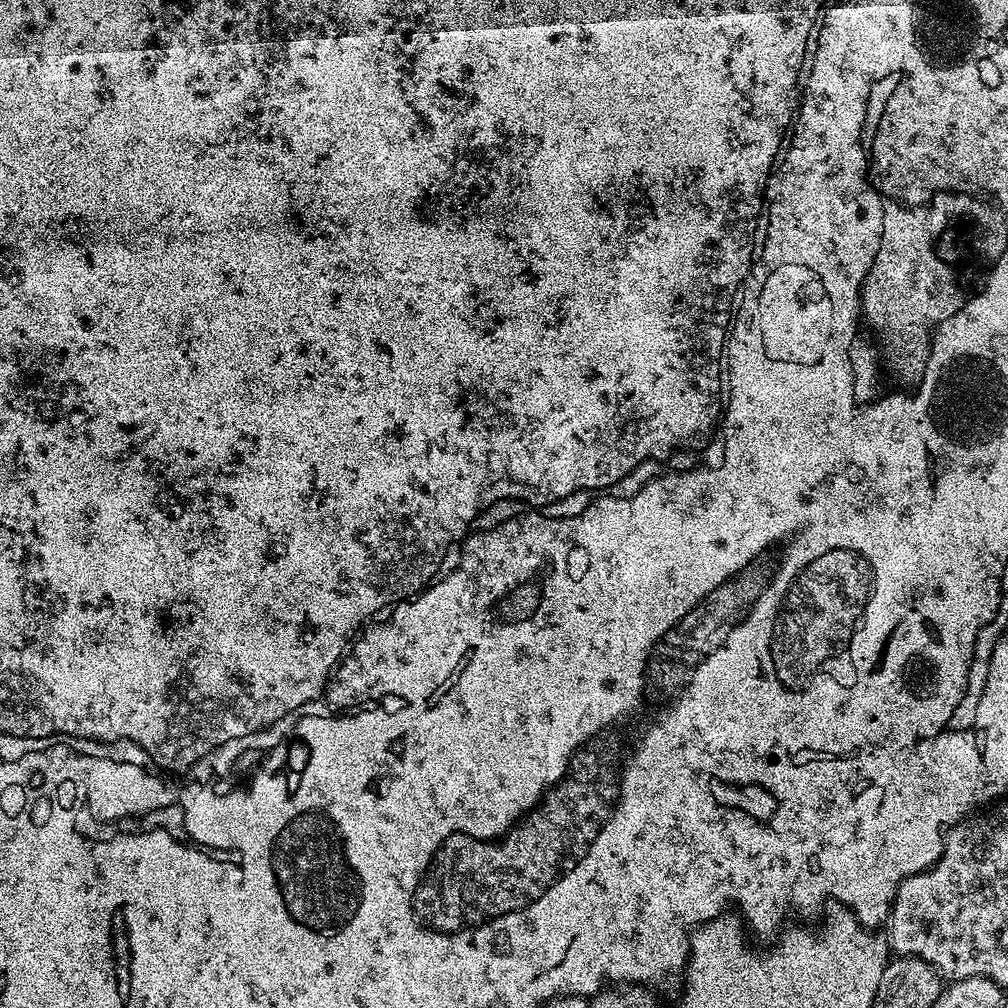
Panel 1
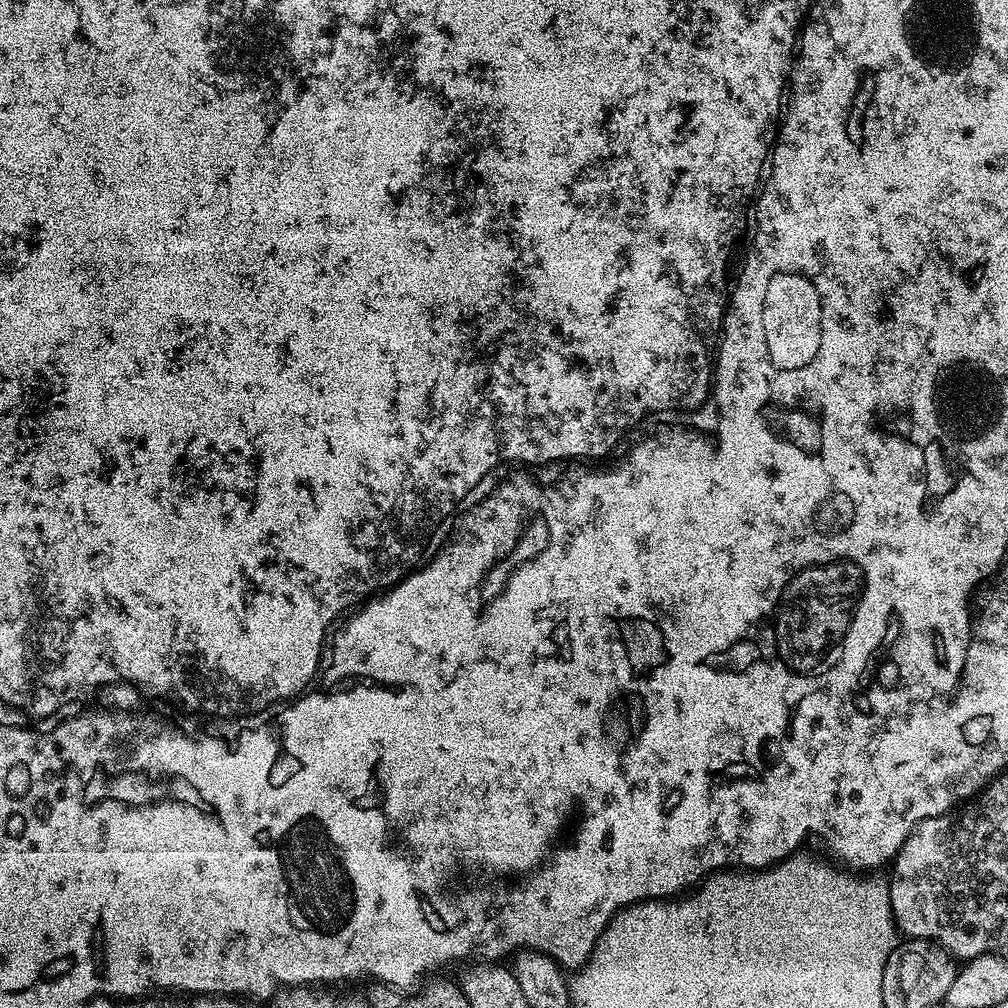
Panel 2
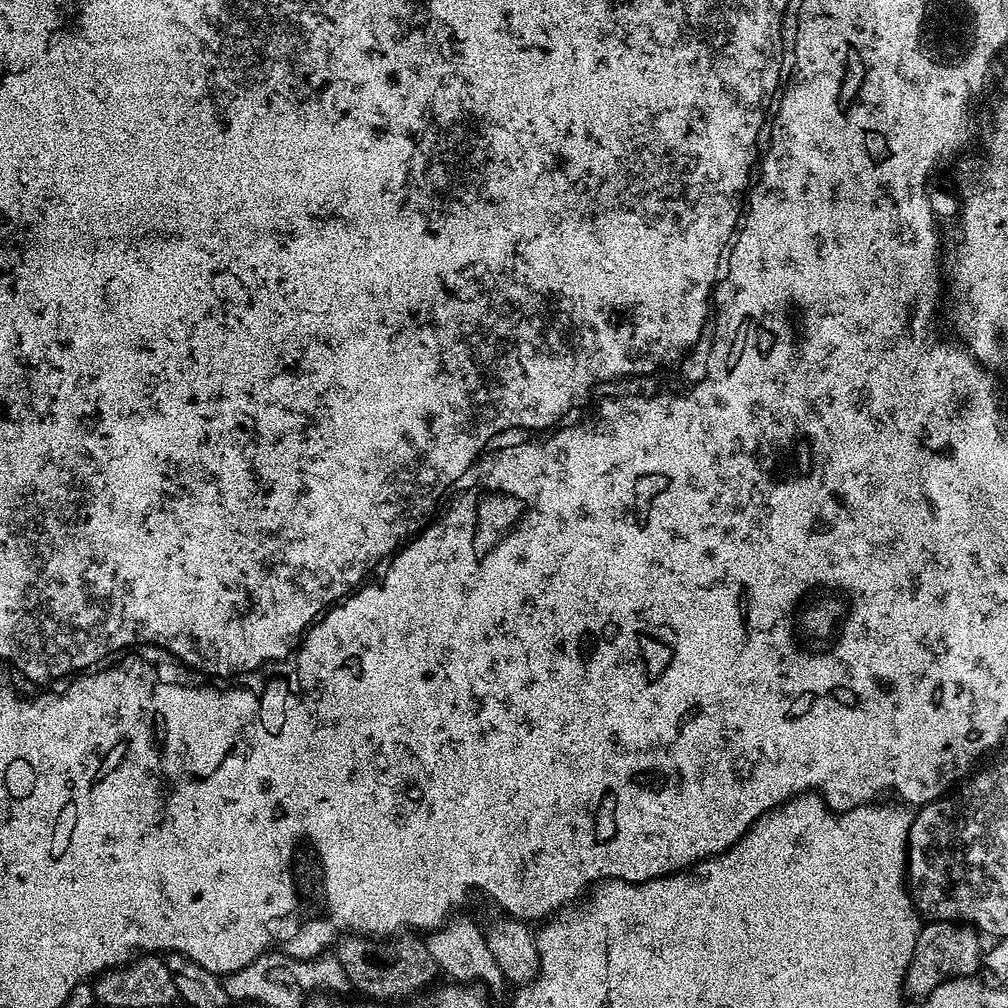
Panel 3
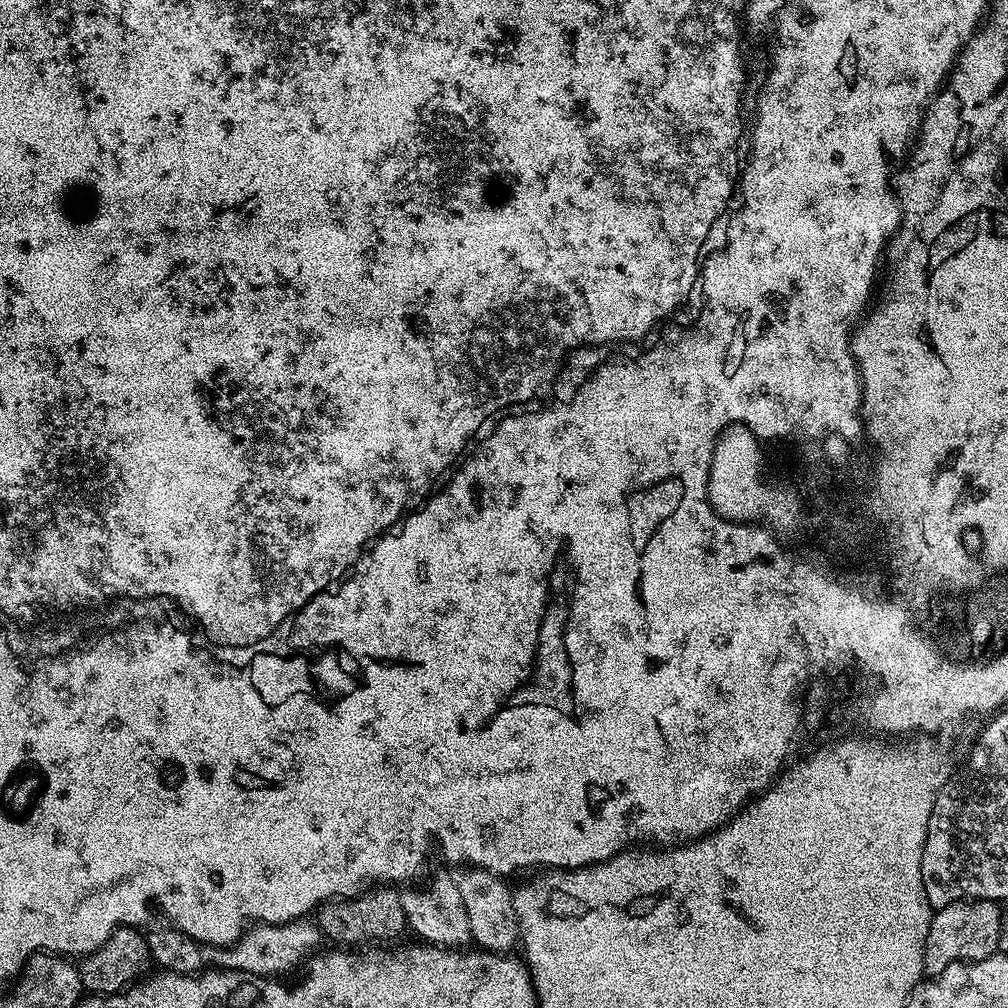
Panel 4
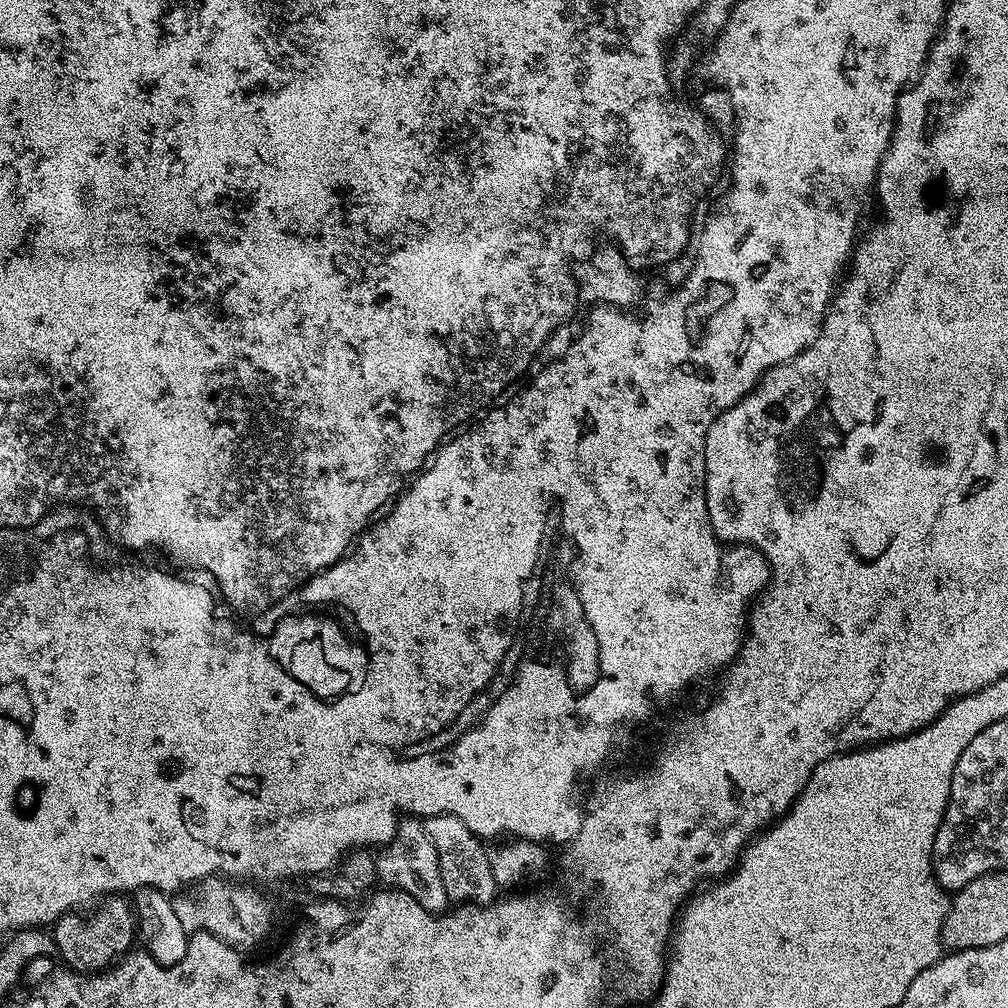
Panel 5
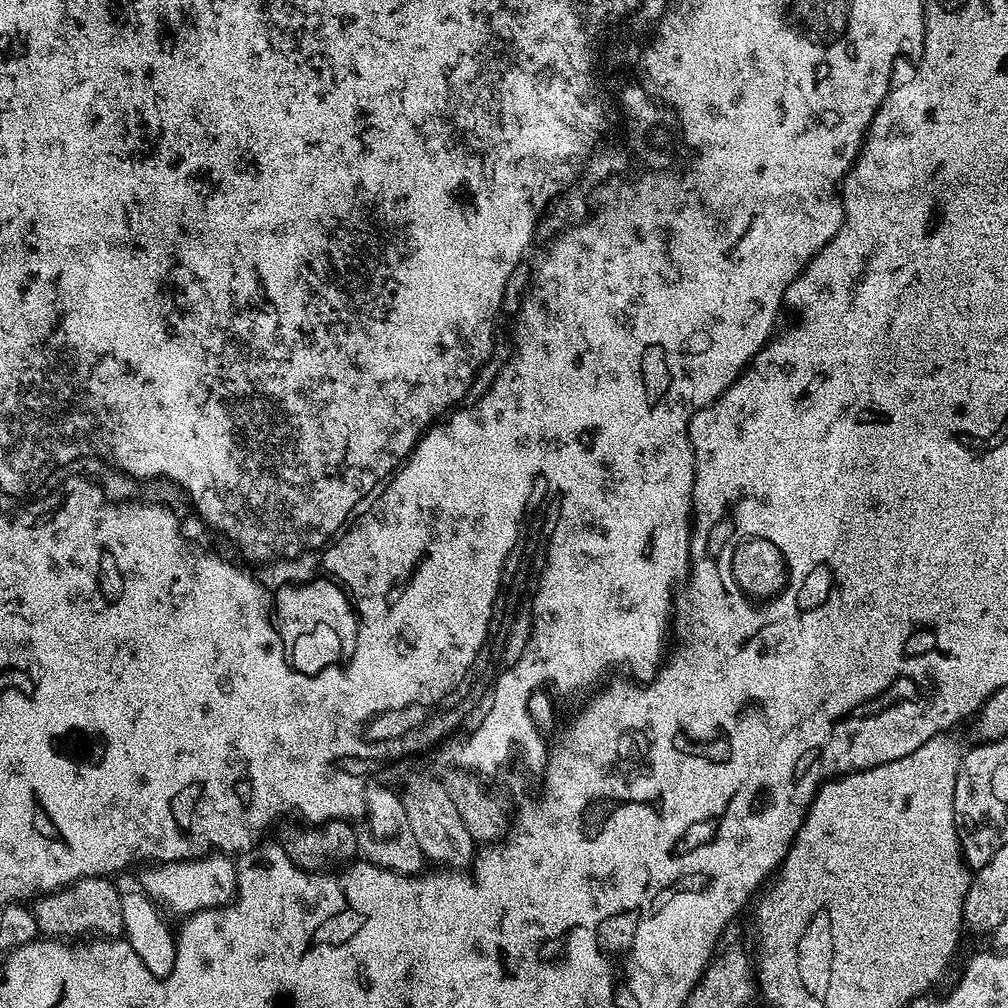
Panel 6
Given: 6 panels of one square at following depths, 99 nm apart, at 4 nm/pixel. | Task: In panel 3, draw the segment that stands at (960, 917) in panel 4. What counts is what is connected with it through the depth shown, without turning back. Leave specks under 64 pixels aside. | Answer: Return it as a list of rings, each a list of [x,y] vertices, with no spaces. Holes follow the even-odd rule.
[[[937,920],[921,927],[918,942],[914,946],[914,954],[910,958],[908,969],[904,972],[904,986],[913,997],[929,996],[944,980],[962,976],[975,977],[976,971],[982,968],[981,933],[971,926],[959,922]]]

